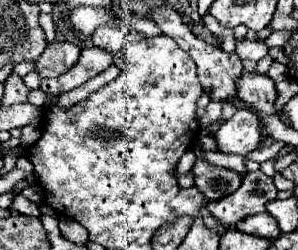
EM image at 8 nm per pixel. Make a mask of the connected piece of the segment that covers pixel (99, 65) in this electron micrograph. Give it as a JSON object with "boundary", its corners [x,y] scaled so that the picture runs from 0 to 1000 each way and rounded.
{"boundary":[[[322,184],[282,192],[242,280],[228,280],[221,296],[208,296],[195,312],[141,320],[134,352],[161,376],[181,376],[181,384],[235,368],[235,360],[275,344],[289,320],[302,320],[302,312],[329,304],[336,288],[349,288],[362,264],[376,264],[376,232],[383,224],[362,200],[322,192]]]}

